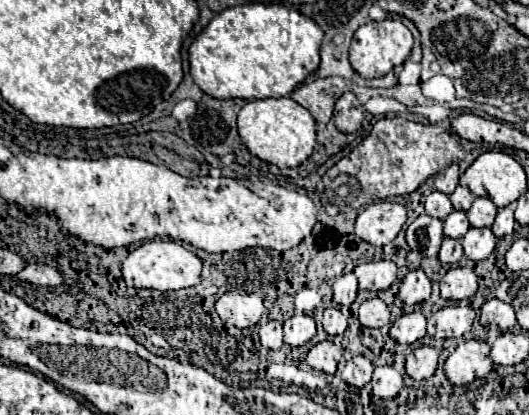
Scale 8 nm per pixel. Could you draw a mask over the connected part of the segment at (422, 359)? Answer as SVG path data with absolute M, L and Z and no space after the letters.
M420 346L406 356L406 374L412 380L424 380L438 368L438 350L434 346Z

